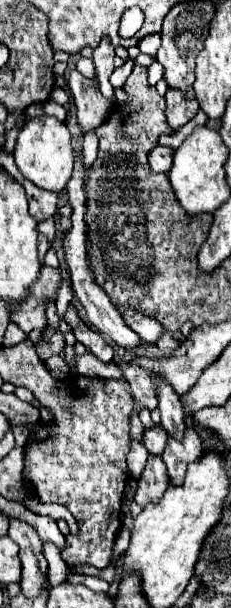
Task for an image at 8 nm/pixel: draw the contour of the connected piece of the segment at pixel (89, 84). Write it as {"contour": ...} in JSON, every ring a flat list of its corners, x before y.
{"contour":[[78,70,70,72,68,84,74,96,76,122,82,128,82,134,96,130,112,110,112,102,100,94,96,80,84,78]]}

